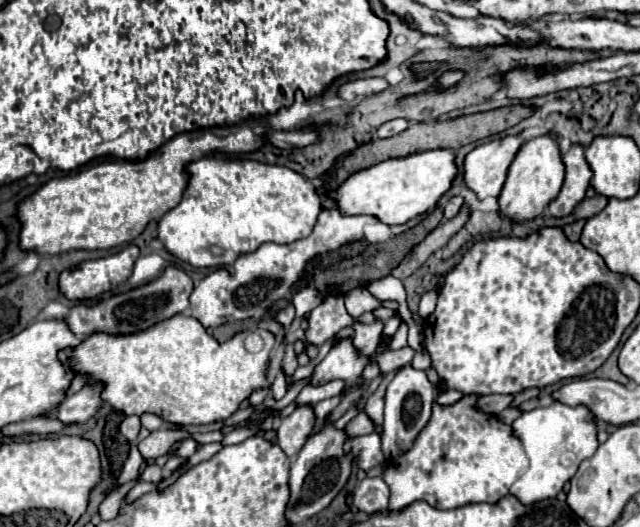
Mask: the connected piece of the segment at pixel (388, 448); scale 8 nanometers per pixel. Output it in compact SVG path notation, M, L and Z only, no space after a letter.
M405 365L397 371L397 375L391 379L385 391L385 419L383 419L381 447L387 459L405 453L413 445L413 439L419 435L419 431L427 425L431 417L433 399L435 399L435 387L427 379L425 371L415 369L413 365Z

